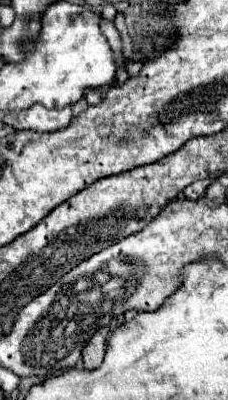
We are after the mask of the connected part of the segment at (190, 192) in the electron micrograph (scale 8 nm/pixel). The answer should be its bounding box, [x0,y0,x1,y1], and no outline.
[183,180,211,200]

